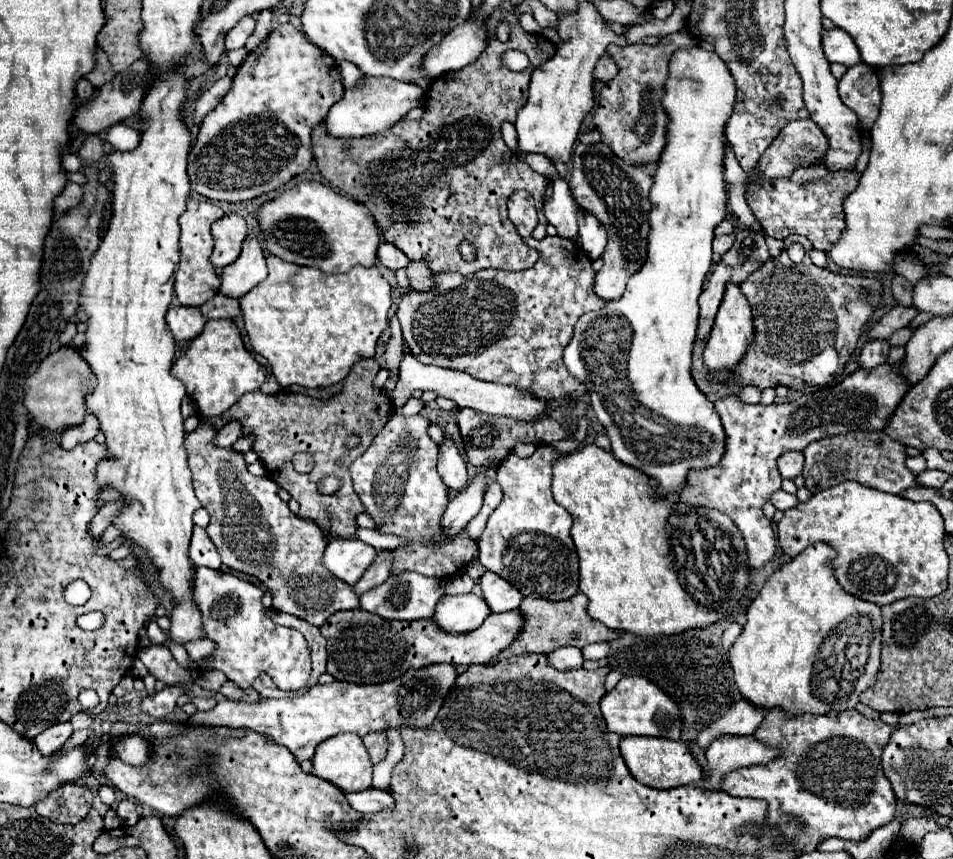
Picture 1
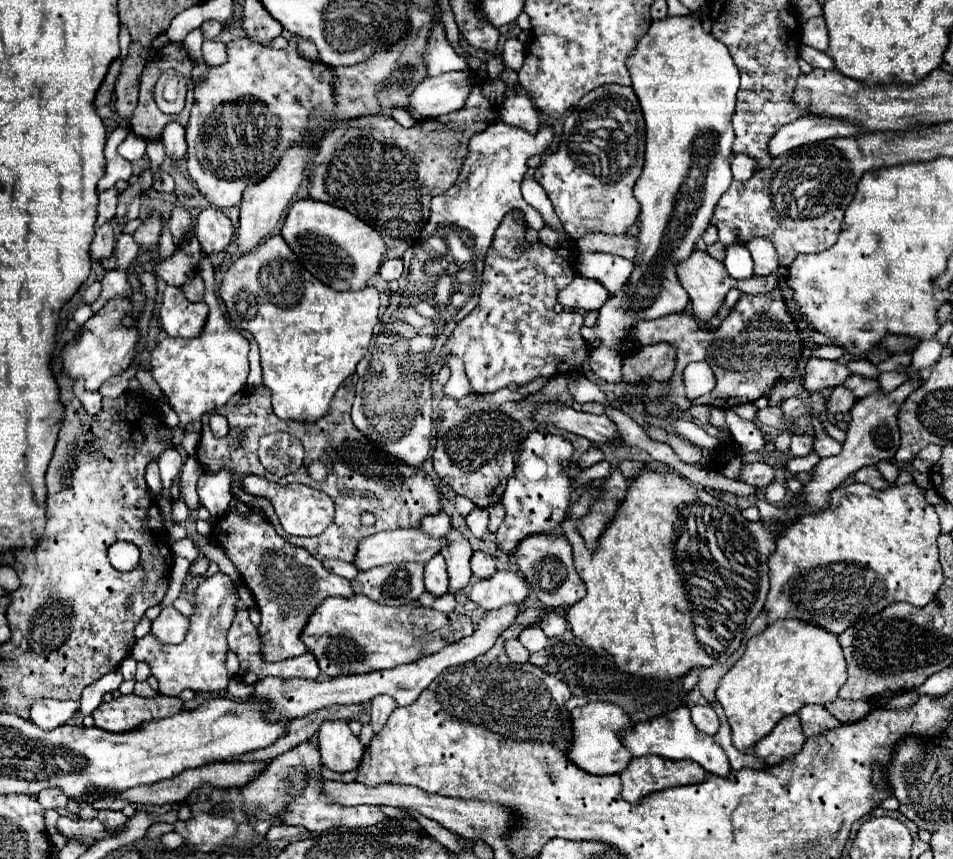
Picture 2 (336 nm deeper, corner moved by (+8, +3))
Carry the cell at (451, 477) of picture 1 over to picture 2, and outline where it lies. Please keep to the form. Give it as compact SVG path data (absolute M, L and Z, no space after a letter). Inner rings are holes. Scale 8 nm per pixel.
M450 530L446 534L448 546L442 550L442 556L446 560L448 568L448 594L458 596L470 582L470 556L472 548L466 540L466 536L460 530Z

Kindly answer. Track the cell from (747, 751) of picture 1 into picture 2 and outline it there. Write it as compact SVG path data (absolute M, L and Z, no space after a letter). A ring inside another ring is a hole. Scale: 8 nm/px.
M792 714L788 718L782 718L778 726L754 746L754 754L762 758L766 764L776 766L792 758L796 752L800 752L804 742L806 742L806 736L802 734L800 716Z

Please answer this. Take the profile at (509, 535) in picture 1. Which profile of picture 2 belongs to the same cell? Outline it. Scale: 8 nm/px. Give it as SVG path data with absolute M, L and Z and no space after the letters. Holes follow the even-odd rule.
M536 534L524 538L516 548L516 564L520 568L520 574L526 578L530 592L542 602L546 608L570 608L582 596L586 594L586 586L582 578L574 570L574 558L572 558L572 546L566 540L564 534Z

